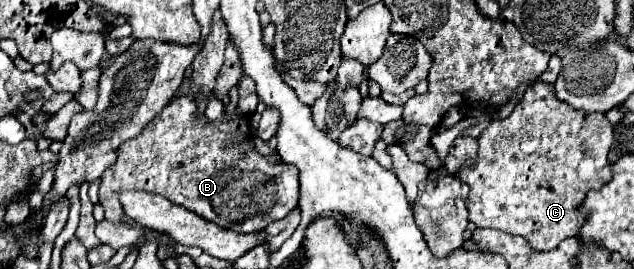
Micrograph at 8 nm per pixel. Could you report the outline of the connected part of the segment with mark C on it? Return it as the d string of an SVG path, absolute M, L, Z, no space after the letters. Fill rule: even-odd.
M537 82L517 102L513 114L505 120L493 120L479 136L477 158L469 166L461 166L455 174L469 186L467 206L469 220L477 228L495 228L507 234L523 236L537 252L557 248L565 238L577 236L585 224L585 216L577 210L589 190L597 190L611 180L607 154L613 144L613 126L599 112L583 112L561 104L553 96L553 84Z

